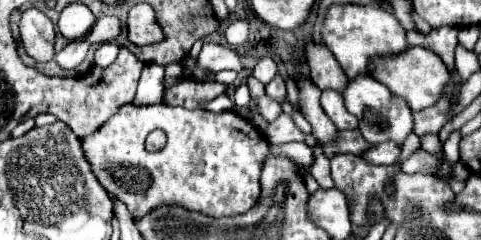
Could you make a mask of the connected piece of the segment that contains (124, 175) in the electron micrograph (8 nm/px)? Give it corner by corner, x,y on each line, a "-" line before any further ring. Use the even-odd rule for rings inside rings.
162,104
120,106
112,120
106,120
106,124
102,124
100,130
96,130
92,136
82,138
82,150
104,190
124,202
134,218
142,218
160,204
182,204
184,208
192,208
194,212
208,216
244,214
258,202
260,166
270,154
268,144
258,128
254,128
250,120
240,118
234,112
214,114
208,110
186,110
-
156,128
168,132
168,144
164,150
150,154
144,150
144,140

